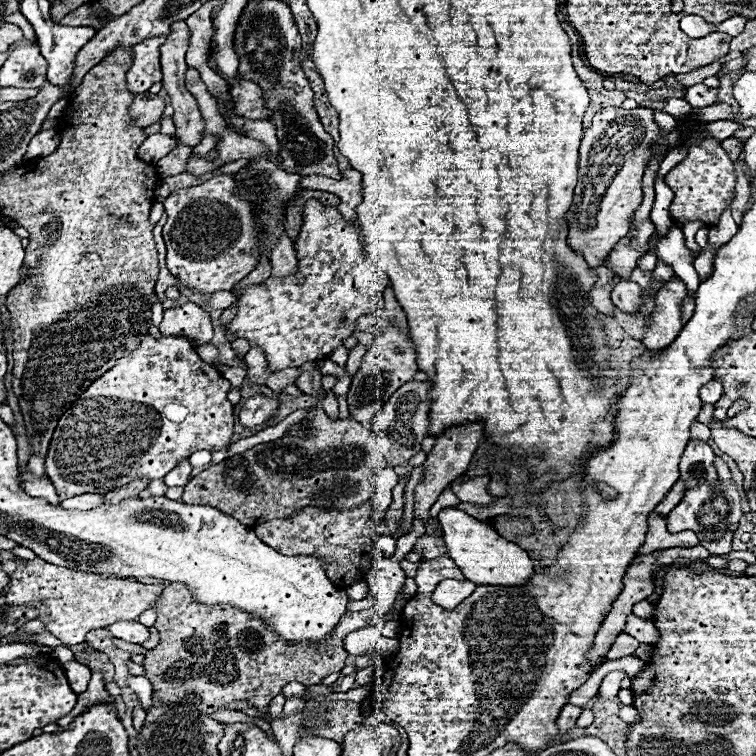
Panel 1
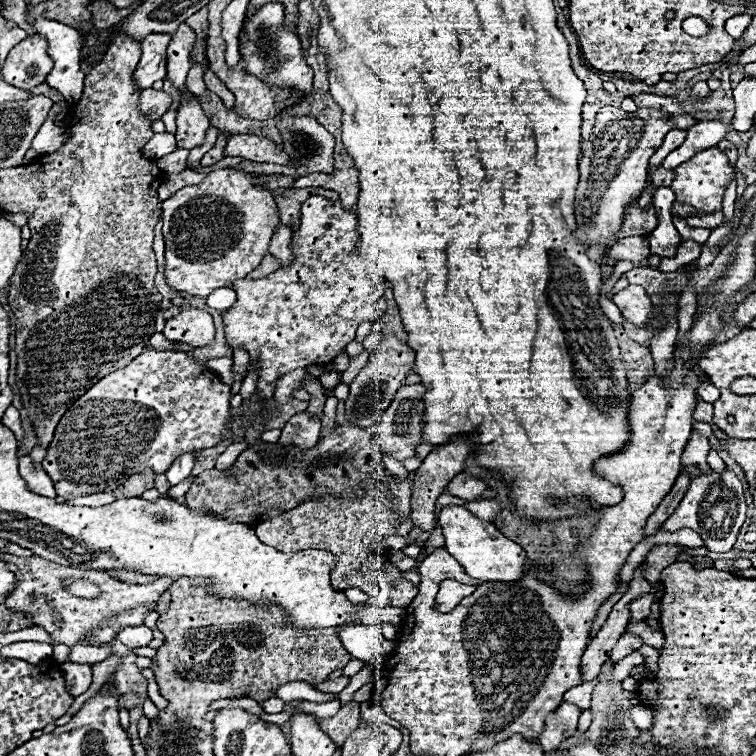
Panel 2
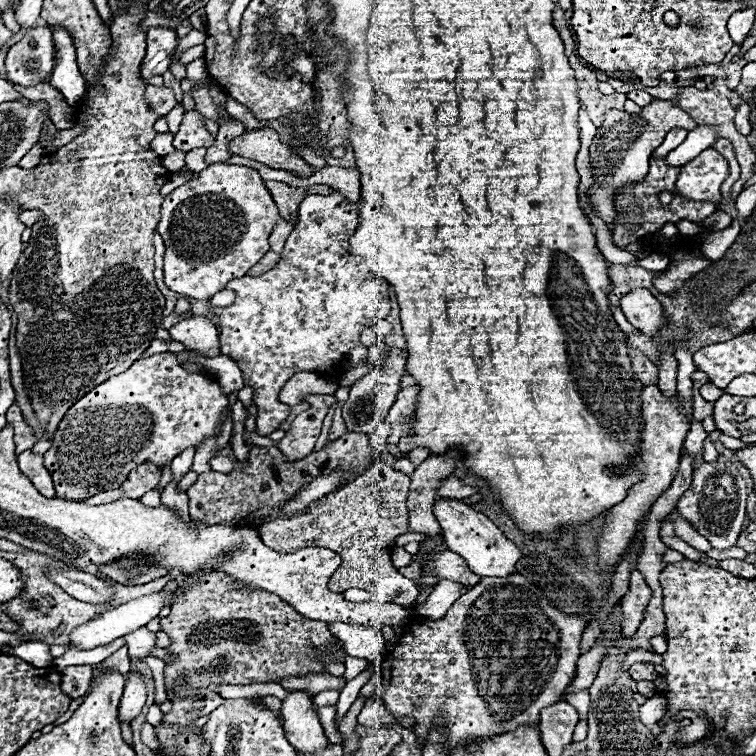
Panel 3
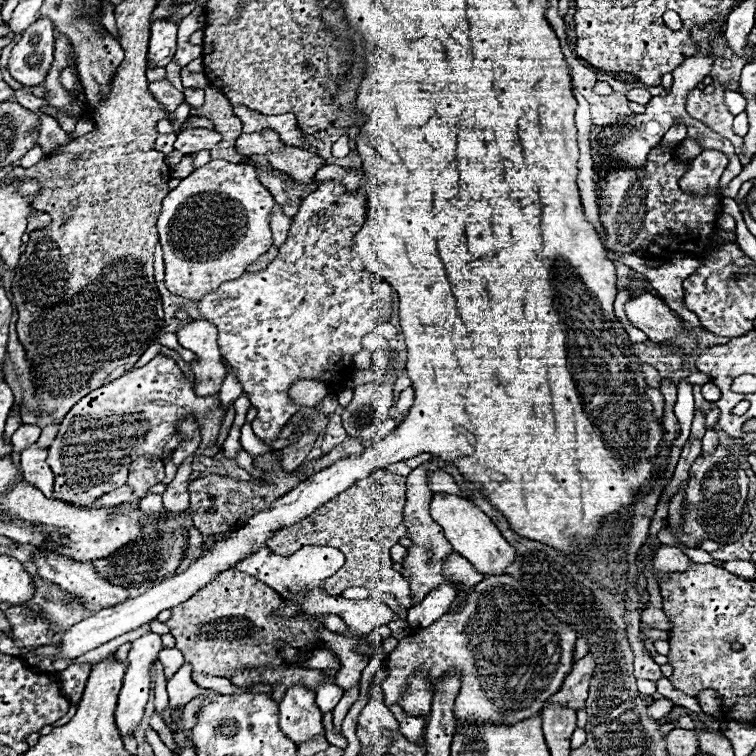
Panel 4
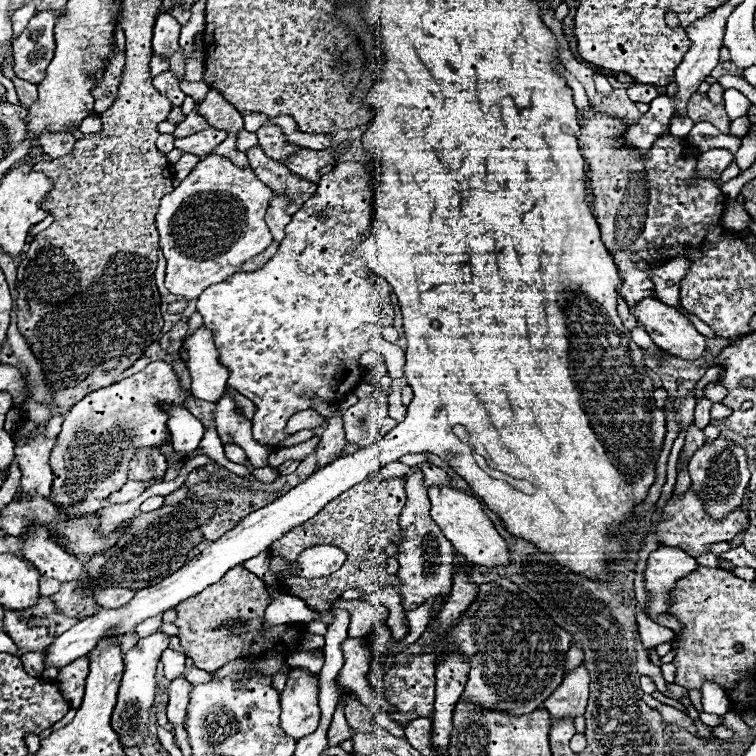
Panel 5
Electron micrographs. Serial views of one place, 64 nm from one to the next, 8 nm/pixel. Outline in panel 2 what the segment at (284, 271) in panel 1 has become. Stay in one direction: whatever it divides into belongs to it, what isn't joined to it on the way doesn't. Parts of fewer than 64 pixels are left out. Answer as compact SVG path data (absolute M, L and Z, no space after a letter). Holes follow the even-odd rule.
M278 226L276 234L270 240L270 254L278 260L280 268L292 264L292 250L290 250L290 238L292 232L288 226Z

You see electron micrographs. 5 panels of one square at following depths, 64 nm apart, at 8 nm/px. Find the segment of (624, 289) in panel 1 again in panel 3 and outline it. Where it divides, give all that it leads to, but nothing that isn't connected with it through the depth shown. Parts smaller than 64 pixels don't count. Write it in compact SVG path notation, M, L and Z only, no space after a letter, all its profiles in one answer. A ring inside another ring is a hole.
M632 288L620 298L620 308L628 322L648 336L658 334L658 330L668 322L662 314L660 302L646 288Z

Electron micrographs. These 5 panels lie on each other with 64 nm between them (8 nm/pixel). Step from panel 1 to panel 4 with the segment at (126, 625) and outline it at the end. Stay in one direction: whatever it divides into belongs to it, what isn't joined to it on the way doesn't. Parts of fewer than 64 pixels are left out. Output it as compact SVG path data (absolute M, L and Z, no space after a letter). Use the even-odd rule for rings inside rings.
M148 632L138 640L132 640L128 652L130 666L126 668L124 684L116 708L116 726L120 734L134 734L136 726L142 720L144 706L150 696L150 666L162 650L162 640L158 634Z

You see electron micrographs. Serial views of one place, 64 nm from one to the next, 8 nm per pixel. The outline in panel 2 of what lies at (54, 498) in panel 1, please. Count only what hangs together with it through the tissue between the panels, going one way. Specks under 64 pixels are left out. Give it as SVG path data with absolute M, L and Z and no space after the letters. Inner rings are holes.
M22 456L20 458L20 474L22 478L26 480L28 488L40 496L46 496L46 498L56 498L56 492L54 492L54 484L50 480L50 476L44 472L44 468L36 468L30 460L30 456Z

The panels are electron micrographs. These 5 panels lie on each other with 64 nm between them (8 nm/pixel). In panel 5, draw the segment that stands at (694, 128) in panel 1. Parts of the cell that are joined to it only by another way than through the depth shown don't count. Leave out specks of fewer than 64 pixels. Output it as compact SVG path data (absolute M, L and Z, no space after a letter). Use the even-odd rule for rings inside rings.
M720 148L706 150L706 152L702 152L702 154L696 158L694 178L700 176L700 178L708 178L708 180L718 182L722 170L724 170L730 162L732 162L732 154L730 154L728 150L720 150Z

